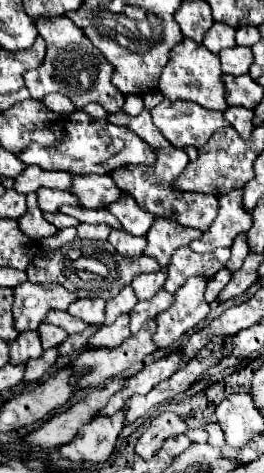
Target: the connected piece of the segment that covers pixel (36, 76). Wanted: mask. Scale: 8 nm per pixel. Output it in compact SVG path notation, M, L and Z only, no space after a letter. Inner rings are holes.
M59 17L53 21L39 21L35 25L47 43L47 57L39 69L27 71L25 75L25 85L33 99L45 99L49 93L61 93L69 97L77 109L91 101L99 103L107 113L117 113L123 109L125 95L111 83L115 69L87 39L87 35L83 35L83 31L71 23L71 19Z

